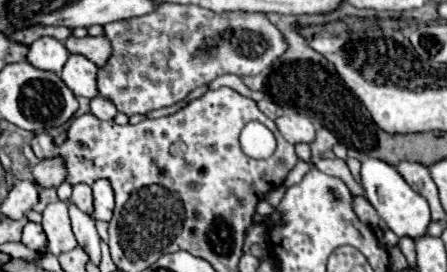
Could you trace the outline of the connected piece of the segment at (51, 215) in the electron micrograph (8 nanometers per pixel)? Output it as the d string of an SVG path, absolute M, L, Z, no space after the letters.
M54 202L48 204L42 212L42 228L46 232L48 244L46 250L52 254L60 254L66 250L72 250L78 246L74 232L70 228L70 218L68 218L68 206L66 202Z

